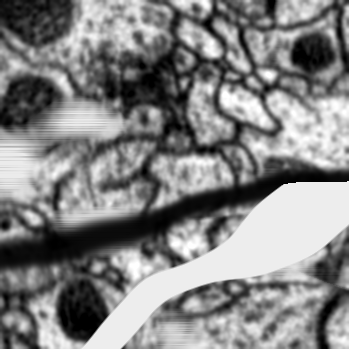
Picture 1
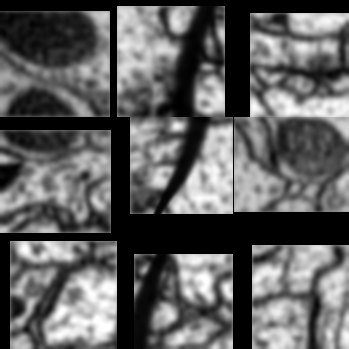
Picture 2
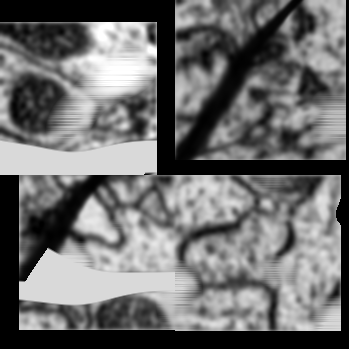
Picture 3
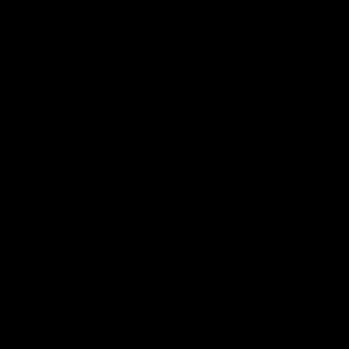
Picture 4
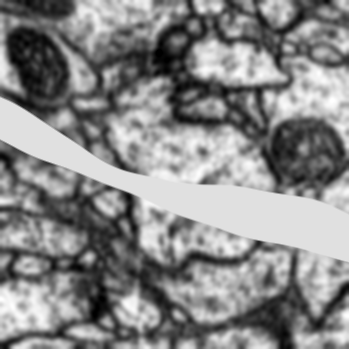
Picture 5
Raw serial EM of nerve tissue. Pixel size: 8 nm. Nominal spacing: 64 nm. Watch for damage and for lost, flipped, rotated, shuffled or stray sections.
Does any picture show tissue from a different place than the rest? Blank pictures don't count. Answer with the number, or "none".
none

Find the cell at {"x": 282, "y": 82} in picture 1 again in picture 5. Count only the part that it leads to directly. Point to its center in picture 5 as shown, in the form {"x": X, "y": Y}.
{"x": 324, "y": 54}

